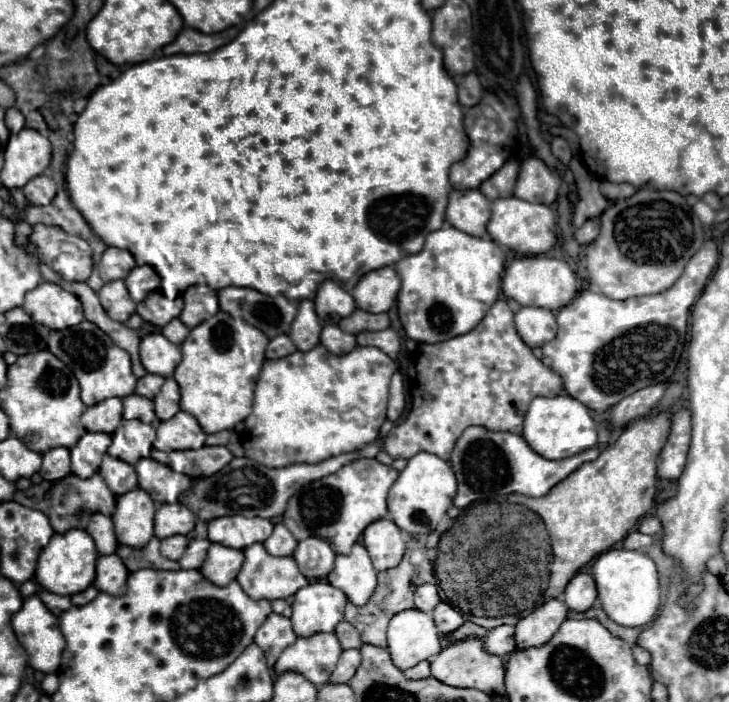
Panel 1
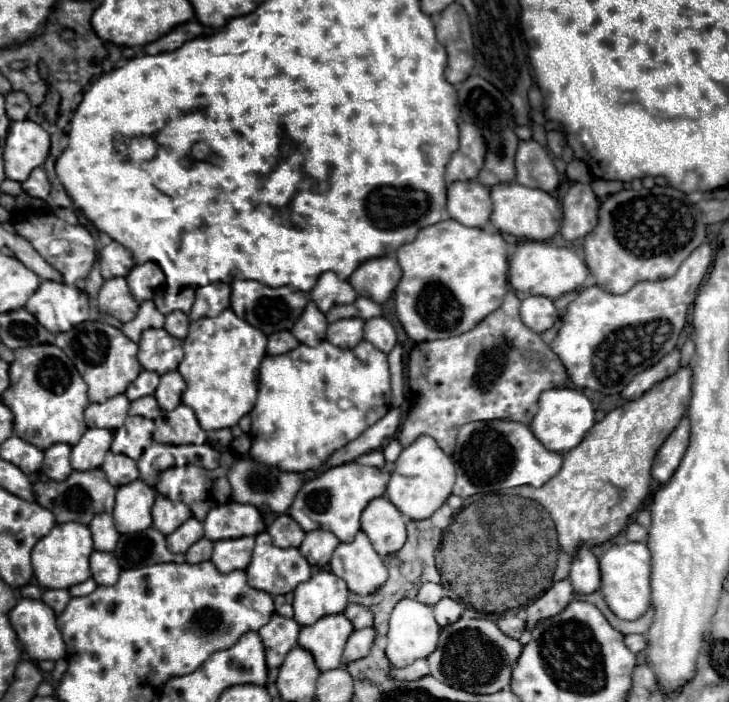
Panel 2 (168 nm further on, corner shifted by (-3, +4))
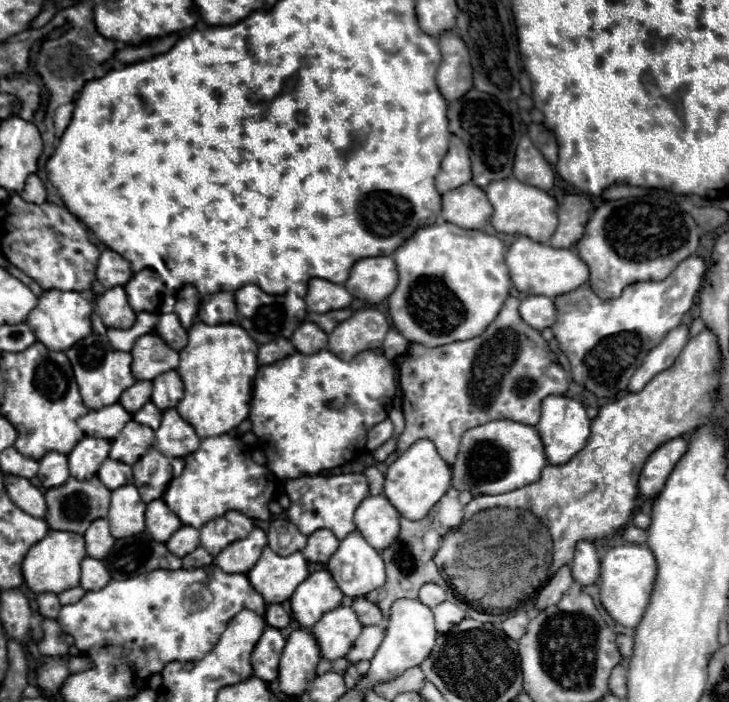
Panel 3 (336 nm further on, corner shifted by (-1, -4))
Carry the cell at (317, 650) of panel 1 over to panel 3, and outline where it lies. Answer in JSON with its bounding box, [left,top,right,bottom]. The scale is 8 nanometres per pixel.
[311,607,361,659]

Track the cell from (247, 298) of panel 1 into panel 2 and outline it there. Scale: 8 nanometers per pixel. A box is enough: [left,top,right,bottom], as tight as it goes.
[231,281,309,335]

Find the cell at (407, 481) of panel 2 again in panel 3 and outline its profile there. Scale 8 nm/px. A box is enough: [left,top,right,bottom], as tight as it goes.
[385,439,451,521]

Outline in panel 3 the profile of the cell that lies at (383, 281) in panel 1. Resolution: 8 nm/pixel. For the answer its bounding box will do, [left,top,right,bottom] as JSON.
[345,257,397,305]

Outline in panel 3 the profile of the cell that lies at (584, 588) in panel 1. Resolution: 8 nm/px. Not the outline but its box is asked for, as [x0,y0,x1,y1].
[571,541,599,587]

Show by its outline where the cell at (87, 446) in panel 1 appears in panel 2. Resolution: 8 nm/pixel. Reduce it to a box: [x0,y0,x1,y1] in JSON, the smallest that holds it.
[71,429,113,471]

